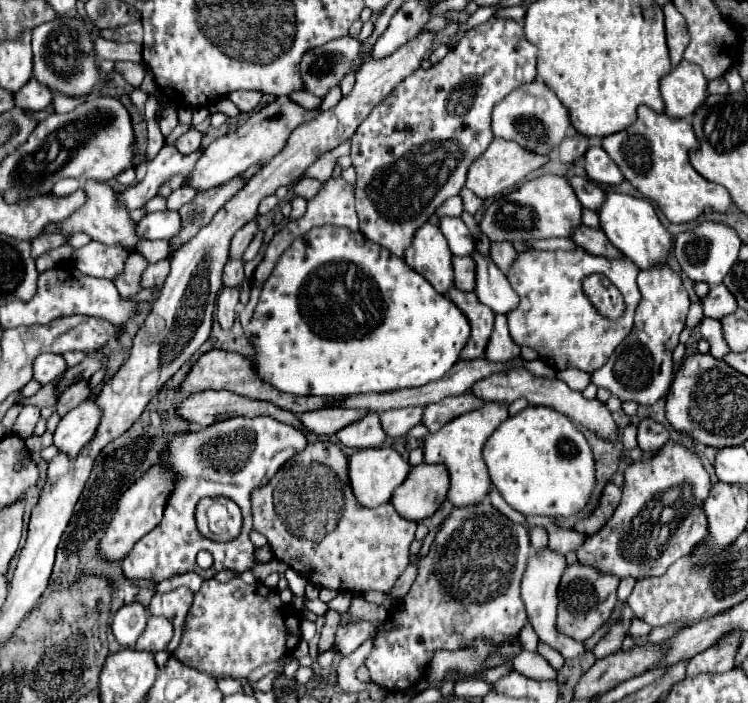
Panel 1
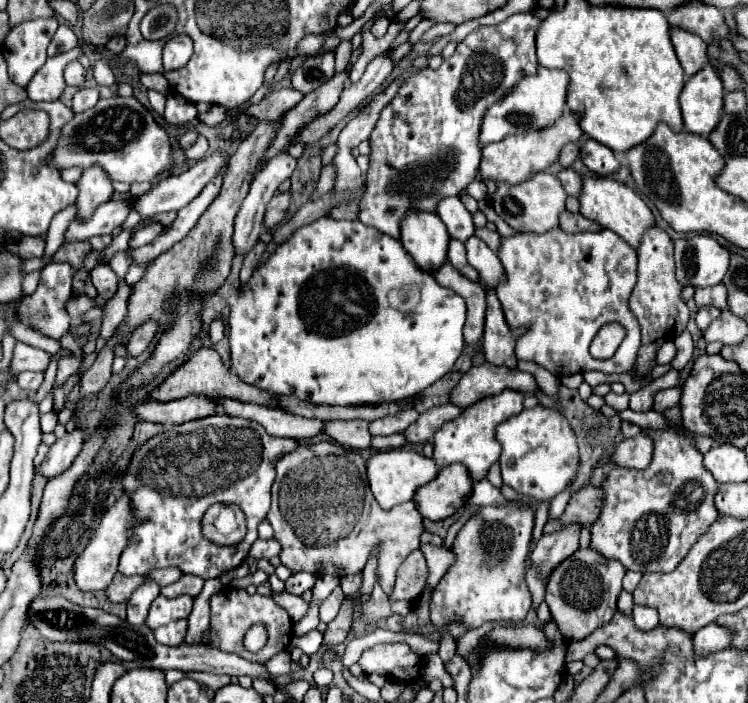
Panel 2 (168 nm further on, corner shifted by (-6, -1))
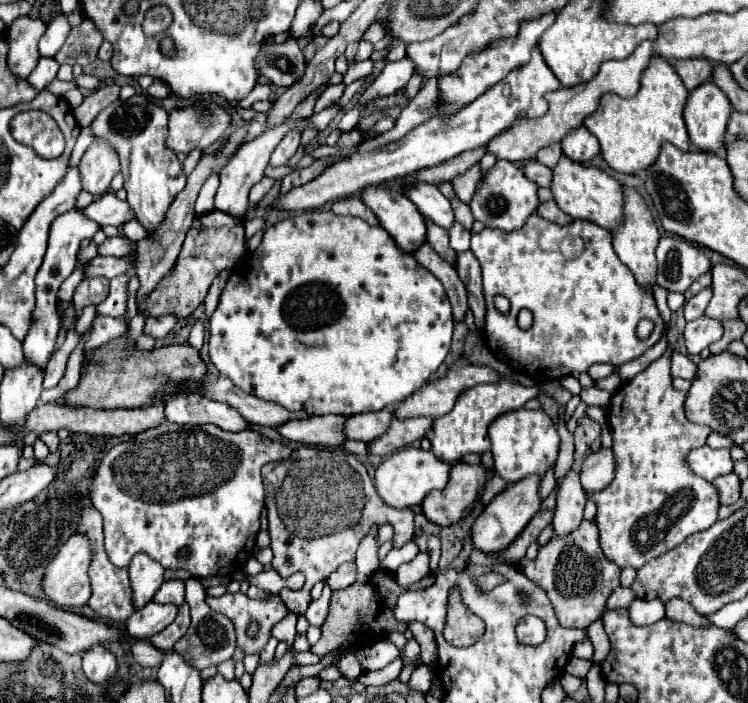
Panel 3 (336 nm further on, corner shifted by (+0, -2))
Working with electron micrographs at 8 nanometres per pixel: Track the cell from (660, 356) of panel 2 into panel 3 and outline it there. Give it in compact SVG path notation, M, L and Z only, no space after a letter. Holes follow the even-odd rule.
M594 363L594 365L590 365L588 375L596 381L596 379L604 379L604 377L608 377L612 371L614 371L614 365L608 365L608 363Z

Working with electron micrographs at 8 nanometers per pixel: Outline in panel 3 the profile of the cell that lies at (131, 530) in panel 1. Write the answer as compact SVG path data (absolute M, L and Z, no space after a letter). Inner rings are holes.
M72 535L54 555L54 559L50 561L50 565L44 571L42 577L42 591L46 593L46 597L62 609L68 607L82 607L86 605L86 601L90 599L90 577L86 575L86 569L90 565L90 545L86 541L86 537L82 535Z

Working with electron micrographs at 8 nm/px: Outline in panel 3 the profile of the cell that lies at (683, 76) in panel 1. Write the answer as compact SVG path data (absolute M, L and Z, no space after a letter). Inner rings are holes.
M710 81L688 95L684 121L692 141L692 149L716 153L724 147L724 133L732 113L728 97Z

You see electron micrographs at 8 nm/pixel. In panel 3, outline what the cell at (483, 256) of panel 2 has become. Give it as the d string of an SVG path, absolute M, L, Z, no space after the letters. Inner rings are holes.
M454 221L452 227L448 229L448 237L450 237L450 247L454 251L470 249L470 231L466 227L462 227L458 221Z

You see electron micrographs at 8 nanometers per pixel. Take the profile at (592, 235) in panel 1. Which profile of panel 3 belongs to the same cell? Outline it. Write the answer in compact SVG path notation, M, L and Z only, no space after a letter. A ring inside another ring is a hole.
M544 201L544 203L540 203L538 209L536 209L536 213L542 215L544 219L552 221L552 223L558 223L558 225L566 225L566 223L572 221L572 217L568 217L566 213L562 213L562 211L558 209L558 205L554 205L554 201Z

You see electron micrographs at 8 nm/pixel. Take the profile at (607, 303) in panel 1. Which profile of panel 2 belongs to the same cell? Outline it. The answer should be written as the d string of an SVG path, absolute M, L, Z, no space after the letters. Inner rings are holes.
M650 228L644 234L644 240L640 244L638 252L638 284L630 296L630 310L640 322L642 330L642 344L638 348L638 358L630 370L640 380L646 380L648 374L656 368L656 352L660 346L670 340L672 336L678 336L686 330L690 310L682 298L682 284L676 278L676 264L674 264L674 244L670 236L662 228Z

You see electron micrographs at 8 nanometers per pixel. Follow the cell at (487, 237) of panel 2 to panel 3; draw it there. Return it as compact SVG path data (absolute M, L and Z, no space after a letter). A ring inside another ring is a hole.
M458 197L450 199L450 203L452 203L454 219L456 219L458 223L462 223L466 229L470 229L470 227L472 227L472 223L474 223L474 217L472 217L472 213L470 213L470 207L468 207L466 203L462 203Z

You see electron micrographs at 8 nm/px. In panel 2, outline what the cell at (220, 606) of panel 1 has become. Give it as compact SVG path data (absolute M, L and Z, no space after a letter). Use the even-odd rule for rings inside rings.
M222 588L218 594L210 598L210 642L208 646L218 648L228 654L242 656L250 662L268 662L278 652L286 650L290 640L292 640L292 618L270 596L260 596L260 594L250 596L246 590L240 590L240 588ZM254 624L264 624L268 632L268 640L258 652L250 652L244 648L244 636Z

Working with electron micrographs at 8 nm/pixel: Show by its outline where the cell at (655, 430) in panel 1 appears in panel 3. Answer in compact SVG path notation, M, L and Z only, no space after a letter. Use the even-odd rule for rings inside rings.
M600 449L584 459L580 479L586 493L600 491L612 481L612 471L614 471L612 463L614 463L614 455L610 453L610 449Z

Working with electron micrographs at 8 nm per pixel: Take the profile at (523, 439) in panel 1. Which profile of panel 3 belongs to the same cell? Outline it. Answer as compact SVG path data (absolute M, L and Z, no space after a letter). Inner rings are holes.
M528 409L508 411L490 423L488 437L492 441L494 469L508 483L520 481L522 477L532 473L544 475L548 467L556 463L560 437L556 433L554 423L544 411L528 411Z

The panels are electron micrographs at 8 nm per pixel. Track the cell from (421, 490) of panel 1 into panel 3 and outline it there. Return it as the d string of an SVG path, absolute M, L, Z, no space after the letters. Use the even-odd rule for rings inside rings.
M456 463L450 471L446 489L430 493L422 503L424 515L436 525L454 525L474 511L480 503L484 485L494 477L494 469L480 465Z

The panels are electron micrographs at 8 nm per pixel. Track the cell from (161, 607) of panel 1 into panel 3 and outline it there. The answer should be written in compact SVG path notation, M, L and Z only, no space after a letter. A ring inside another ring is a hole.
M150 601L126 621L126 633L132 639L150 639L152 635L166 629L170 621L174 621L176 613L178 613L176 605L158 605Z

